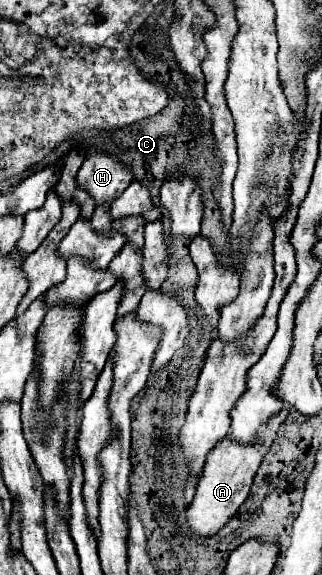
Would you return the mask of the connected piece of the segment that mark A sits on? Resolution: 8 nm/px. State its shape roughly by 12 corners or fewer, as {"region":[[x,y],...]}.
{"region":[[290,407],[268,425],[264,445],[208,455],[186,523],[212,537],[250,493],[252,479]]}

